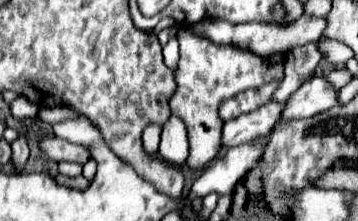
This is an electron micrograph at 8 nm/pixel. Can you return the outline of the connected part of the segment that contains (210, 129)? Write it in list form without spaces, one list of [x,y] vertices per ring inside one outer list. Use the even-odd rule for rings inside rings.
[[[182,27],[178,33],[180,39],[180,61],[174,73],[176,93],[170,97],[172,115],[180,117],[188,131],[190,155],[186,159],[188,167],[206,167],[220,151],[222,137],[222,119],[218,117],[218,107],[224,99],[232,97],[238,91],[250,87],[262,87],[270,81],[284,79],[284,67],[262,67],[258,63],[260,57],[250,51],[238,51],[234,47],[216,47],[214,43],[206,43],[206,39],[194,39],[190,35],[190,27]]]

